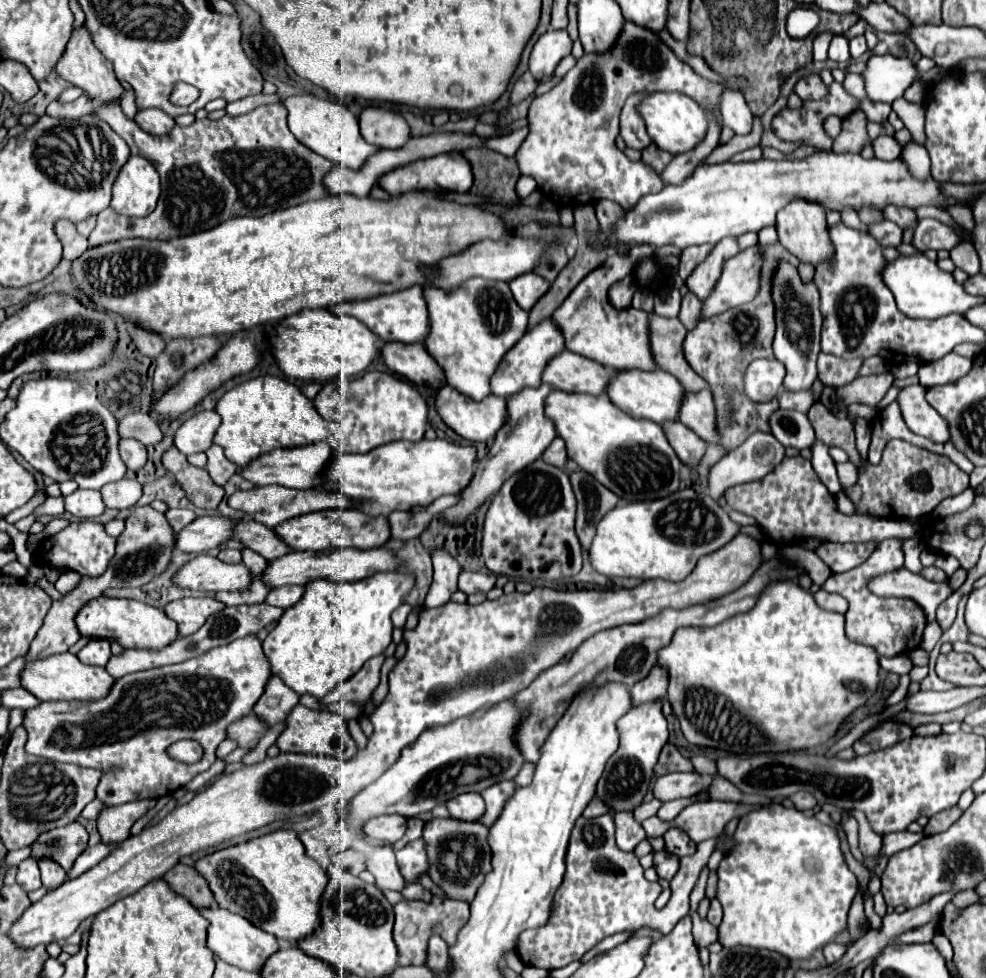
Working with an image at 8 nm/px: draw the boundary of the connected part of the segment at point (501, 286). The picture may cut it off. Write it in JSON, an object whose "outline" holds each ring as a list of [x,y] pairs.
{"outline":[[[482,277],[452,289],[452,293],[424,287],[424,299],[428,301],[428,317],[432,321],[432,333],[424,341],[426,351],[446,373],[448,385],[480,401],[490,393],[490,377],[500,359],[524,335],[528,313],[516,305],[508,283],[484,281]]]}

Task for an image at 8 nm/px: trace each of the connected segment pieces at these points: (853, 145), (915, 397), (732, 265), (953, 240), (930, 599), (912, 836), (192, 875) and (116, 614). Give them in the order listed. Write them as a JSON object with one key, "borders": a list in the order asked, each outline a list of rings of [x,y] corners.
{"borders":[[[[852,111],[842,121],[842,131],[834,139],[834,153],[860,153],[862,145],[868,143],[866,135],[866,115],[862,111]]],[[[922,385],[904,387],[898,393],[896,401],[898,401],[902,417],[912,433],[932,439],[934,443],[946,443],[950,439],[948,423],[926,401],[926,387],[922,387]]],[[[760,245],[740,251],[726,263],[712,295],[704,301],[702,317],[706,319],[716,313],[724,313],[730,307],[752,301],[760,291],[760,275],[762,275]]],[[[920,219],[918,227],[914,231],[914,239],[912,239],[912,245],[920,251],[926,251],[926,249],[950,251],[958,243],[960,243],[960,235],[952,227],[942,225],[936,219]]],[[[900,569],[888,575],[874,577],[870,581],[870,591],[880,597],[908,597],[914,599],[924,613],[928,615],[928,621],[936,619],[936,609],[942,601],[946,601],[954,591],[950,587],[950,579],[942,583],[926,581],[924,577],[910,573],[908,569]]],[[[900,831],[900,833],[890,833],[884,837],[882,841],[882,849],[880,853],[884,853],[886,857],[906,849],[906,847],[912,847],[916,845],[920,839],[924,837],[924,833],[910,833],[910,831]]],[[[178,863],[172,867],[166,875],[164,881],[170,885],[170,889],[184,899],[188,899],[196,909],[200,907],[214,907],[216,901],[212,899],[212,893],[208,889],[208,883],[196,873],[194,867],[188,867],[184,863]]],[[[104,595],[86,603],[78,611],[76,627],[82,637],[116,641],[124,649],[162,649],[170,645],[174,639],[178,639],[174,621],[168,619],[162,609],[144,605],[142,601],[134,601],[134,599],[110,599]]]]}

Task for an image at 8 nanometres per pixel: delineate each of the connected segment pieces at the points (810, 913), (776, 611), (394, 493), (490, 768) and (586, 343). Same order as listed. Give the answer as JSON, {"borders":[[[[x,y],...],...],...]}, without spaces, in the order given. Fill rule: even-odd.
{"borders":[[[[774,803],[774,805],[762,807],[762,809],[756,809],[748,815],[744,815],[740,819],[732,839],[736,841],[736,849],[732,849],[732,853],[726,853],[724,859],[720,861],[720,867],[718,867],[718,895],[716,895],[716,899],[722,903],[722,909],[724,909],[724,919],[718,927],[718,941],[724,947],[748,945],[748,947],[756,947],[756,949],[772,949],[772,951],[778,951],[794,961],[794,959],[808,959],[814,949],[824,947],[840,931],[846,931],[846,917],[848,917],[848,909],[852,905],[852,899],[858,893],[858,879],[844,863],[844,857],[840,851],[840,841],[838,841],[838,835],[832,827],[820,823],[816,817],[806,817],[802,811],[798,811],[794,807],[784,807],[784,805]]],[[[774,581],[760,601],[756,603],[754,609],[748,613],[734,615],[732,619],[726,619],[724,623],[716,627],[680,627],[670,645],[658,651],[658,661],[660,665],[668,667],[670,671],[670,685],[668,685],[668,701],[674,709],[674,715],[678,717],[682,725],[682,733],[688,743],[700,745],[700,747],[712,747],[712,749],[722,749],[728,753],[736,755],[748,755],[748,753],[784,753],[784,751],[796,751],[796,749],[810,749],[816,745],[824,745],[828,739],[836,735],[840,725],[858,709],[868,703],[868,699],[876,693],[880,685],[880,665],[878,665],[878,653],[868,647],[850,641],[844,635],[844,615],[824,611],[816,605],[814,597],[804,591],[798,583],[794,581]]],[[[422,439],[418,443],[394,441],[394,443],[386,443],[382,447],[376,447],[364,455],[340,455],[340,457],[336,457],[330,463],[328,471],[324,473],[326,483],[320,487],[326,491],[338,489],[338,491],[346,493],[348,497],[362,499],[362,505],[358,507],[358,511],[362,511],[362,513],[388,517],[396,509],[408,511],[414,505],[426,507],[442,495],[456,495],[458,491],[468,487],[468,483],[472,481],[474,461],[476,461],[476,449],[472,445],[456,445],[456,443],[448,443],[445,439]]],[[[510,699],[484,707],[480,713],[460,717],[450,725],[428,729],[412,747],[404,749],[402,757],[384,771],[378,781],[362,789],[346,805],[350,811],[350,829],[362,831],[364,821],[384,813],[398,813],[410,819],[432,811],[436,805],[442,805],[460,793],[480,793],[500,781],[514,781],[516,773],[526,763],[524,757],[520,757],[520,749],[512,745],[512,733],[516,733],[520,717],[524,717],[524,709],[516,707]]],[[[634,245],[628,255],[608,253],[606,263],[594,269],[588,277],[584,277],[576,285],[576,289],[552,315],[552,319],[560,325],[560,331],[564,333],[564,347],[568,351],[584,355],[592,361],[602,363],[604,367],[612,367],[618,371],[620,369],[644,369],[644,371],[656,369],[656,363],[650,351],[650,341],[648,341],[648,313],[634,307],[616,311],[608,303],[608,287],[612,287],[616,281],[622,281],[626,275],[630,275],[634,261],[642,257],[650,257],[650,255],[654,255],[654,249],[648,249],[648,245]]]]}

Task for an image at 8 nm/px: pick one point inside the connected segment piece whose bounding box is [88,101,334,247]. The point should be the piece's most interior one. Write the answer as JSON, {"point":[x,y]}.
{"point":[199,166]}

